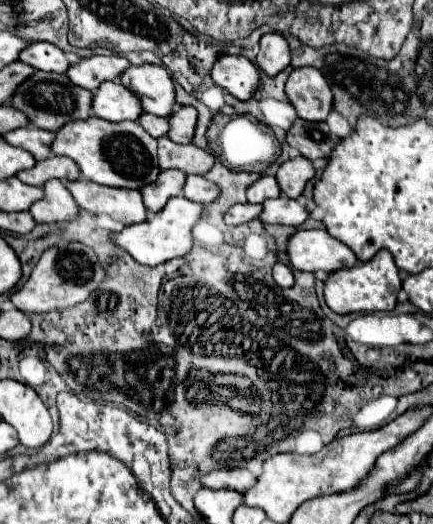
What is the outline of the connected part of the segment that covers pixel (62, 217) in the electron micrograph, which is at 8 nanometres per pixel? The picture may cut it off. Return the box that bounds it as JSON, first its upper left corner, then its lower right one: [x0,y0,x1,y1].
[29,179,77,223]

